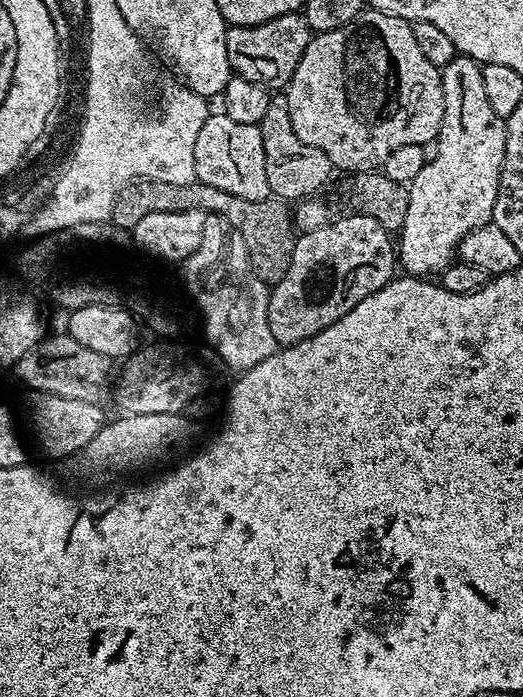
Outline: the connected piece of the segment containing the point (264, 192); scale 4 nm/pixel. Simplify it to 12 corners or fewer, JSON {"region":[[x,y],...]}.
{"region":[[210,114],[194,141],[197,181],[270,196],[255,124]]}

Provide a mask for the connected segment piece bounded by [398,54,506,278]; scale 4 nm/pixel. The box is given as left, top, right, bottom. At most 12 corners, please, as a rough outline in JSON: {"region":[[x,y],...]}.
{"region":[[482,66],[440,73],[437,156],[407,185],[398,264],[435,277],[492,223],[505,117]]}

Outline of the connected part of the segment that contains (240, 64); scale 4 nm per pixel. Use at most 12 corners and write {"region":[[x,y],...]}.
{"region":[[303,14],[229,27],[235,75],[280,90],[313,35]]}

